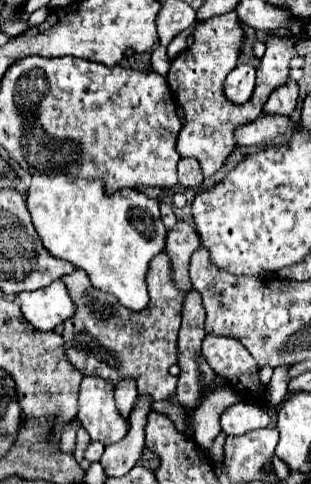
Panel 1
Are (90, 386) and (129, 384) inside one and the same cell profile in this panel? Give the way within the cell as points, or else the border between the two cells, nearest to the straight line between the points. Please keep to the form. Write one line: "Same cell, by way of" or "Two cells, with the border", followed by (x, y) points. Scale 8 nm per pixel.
Two cells, with the border (117, 385), (114, 392), (114, 398), (117, 407), (121, 412), (121, 415), (127, 417)

